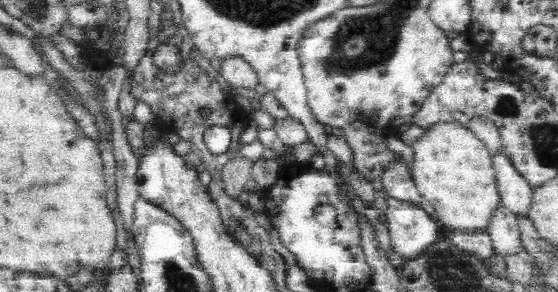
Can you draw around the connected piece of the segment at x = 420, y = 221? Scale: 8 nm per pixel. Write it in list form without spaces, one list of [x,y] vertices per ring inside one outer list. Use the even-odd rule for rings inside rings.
[[[387,196],[387,203],[385,214],[393,252],[406,260],[416,259],[428,245],[438,240],[439,228],[435,224],[435,220],[421,208],[420,202],[405,201]]]

